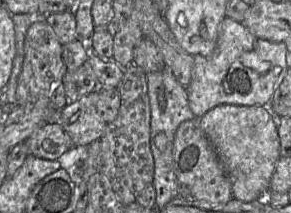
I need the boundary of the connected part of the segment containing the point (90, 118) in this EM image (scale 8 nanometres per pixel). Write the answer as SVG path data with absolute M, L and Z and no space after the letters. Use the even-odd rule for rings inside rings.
M92 91L55 113L52 119L62 125L74 147L88 146L104 135L107 123L97 108L98 92Z

